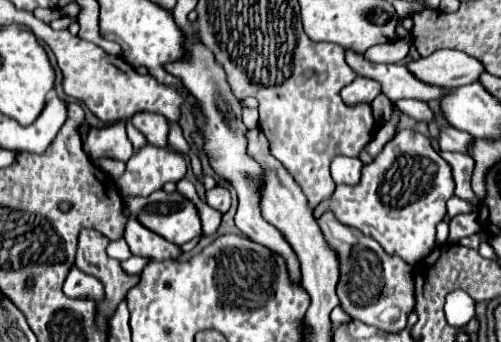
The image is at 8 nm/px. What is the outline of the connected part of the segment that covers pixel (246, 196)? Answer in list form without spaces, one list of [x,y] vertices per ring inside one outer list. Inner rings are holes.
[[[197,38],[197,44],[195,46],[201,48],[201,50],[205,48],[205,54],[201,52],[201,54],[185,56],[181,60],[175,60],[171,64],[165,64],[165,70],[169,74],[173,74],[175,78],[179,78],[181,84],[185,86],[185,90],[195,98],[193,114],[199,120],[199,130],[201,130],[201,136],[203,136],[203,150],[205,150],[205,154],[209,158],[209,164],[211,164],[211,168],[215,170],[215,174],[219,178],[225,178],[235,188],[237,198],[239,198],[239,208],[237,208],[237,214],[235,214],[237,228],[245,236],[249,236],[253,242],[259,242],[259,244],[263,244],[267,248],[273,248],[273,252],[285,256],[291,278],[299,282],[301,280],[301,274],[299,274],[299,264],[297,264],[295,252],[289,248],[289,244],[279,234],[279,230],[275,226],[271,226],[261,216],[261,208],[259,208],[259,198],[261,196],[259,196],[259,192],[261,192],[263,168],[261,168],[261,164],[257,164],[247,154],[247,136],[245,136],[247,134],[247,126],[241,120],[241,100],[233,94],[229,84],[227,84],[225,70],[219,70],[219,62],[215,60],[213,52],[199,38]],[[183,62],[191,62],[191,68],[183,68]],[[217,82],[219,82],[219,88],[217,86],[215,88],[209,86],[209,84],[217,84]]]

